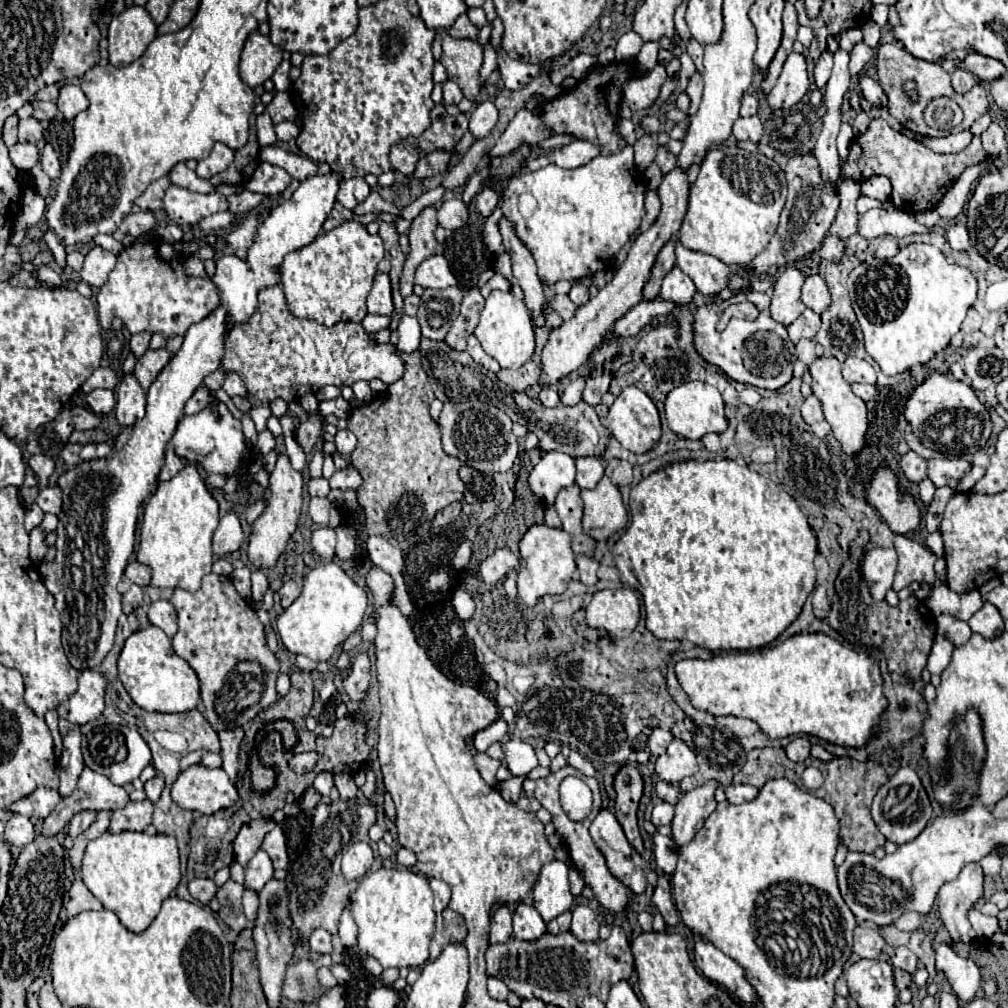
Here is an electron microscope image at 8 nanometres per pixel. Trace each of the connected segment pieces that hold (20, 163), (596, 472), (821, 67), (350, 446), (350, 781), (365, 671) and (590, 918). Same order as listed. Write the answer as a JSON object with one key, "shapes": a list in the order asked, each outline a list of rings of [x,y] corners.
{"shapes":[[[[15,144],[9,148],[9,156],[19,170],[29,172],[39,162],[39,148],[35,144]]],[[[577,458],[577,478],[575,482],[583,490],[593,490],[603,478],[603,466],[597,458]]],[[[825,50],[815,64],[815,70],[813,70],[813,80],[815,80],[819,90],[825,88],[825,84],[829,80],[829,74],[831,74],[831,66],[833,66],[833,54],[829,50]]],[[[339,430],[335,434],[335,446],[337,446],[337,452],[341,456],[349,456],[355,450],[355,446],[357,446],[357,438],[349,430]]],[[[345,773],[334,775],[334,786],[337,786],[340,796],[346,800],[354,799],[358,791],[353,776]]],[[[357,652],[351,660],[349,674],[343,680],[343,687],[351,700],[363,700],[369,686],[369,668],[369,656],[365,652]]],[[[577,906],[573,910],[571,932],[583,942],[595,942],[595,938],[599,938],[599,922],[595,920],[595,914],[589,906]]]]}

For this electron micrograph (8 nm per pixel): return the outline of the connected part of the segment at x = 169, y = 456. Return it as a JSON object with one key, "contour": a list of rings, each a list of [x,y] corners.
{"contour":[[[167,446],[167,450],[165,450],[165,466],[163,466],[161,474],[159,474],[159,482],[167,482],[167,480],[171,480],[175,474],[181,472],[181,468],[183,468],[181,458],[173,452],[171,446]]]}

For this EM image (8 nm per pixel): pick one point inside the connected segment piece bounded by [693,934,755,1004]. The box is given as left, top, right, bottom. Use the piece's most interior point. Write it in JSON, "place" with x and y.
{"place":[719,968]}

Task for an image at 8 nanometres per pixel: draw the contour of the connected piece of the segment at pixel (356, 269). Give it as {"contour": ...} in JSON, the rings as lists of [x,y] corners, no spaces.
{"contour":[[[347,220],[341,226],[317,236],[309,246],[289,252],[281,264],[281,284],[287,298],[287,308],[295,318],[309,318],[323,326],[337,322],[361,322],[367,316],[367,294],[377,274],[377,264],[383,260],[383,240],[379,234],[369,234],[367,226],[357,220]]]}

